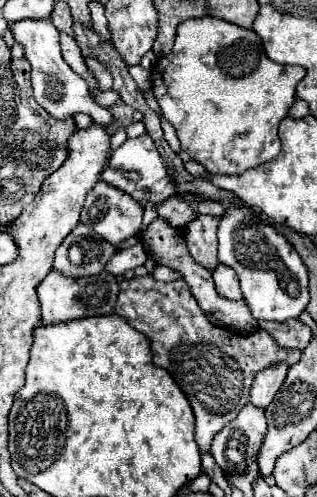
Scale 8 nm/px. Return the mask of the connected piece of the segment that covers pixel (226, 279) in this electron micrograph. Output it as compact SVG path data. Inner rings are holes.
M219 264L213 272L213 280L219 296L227 300L243 300L241 288L237 284L237 272L233 272L233 268L225 268L223 264Z

